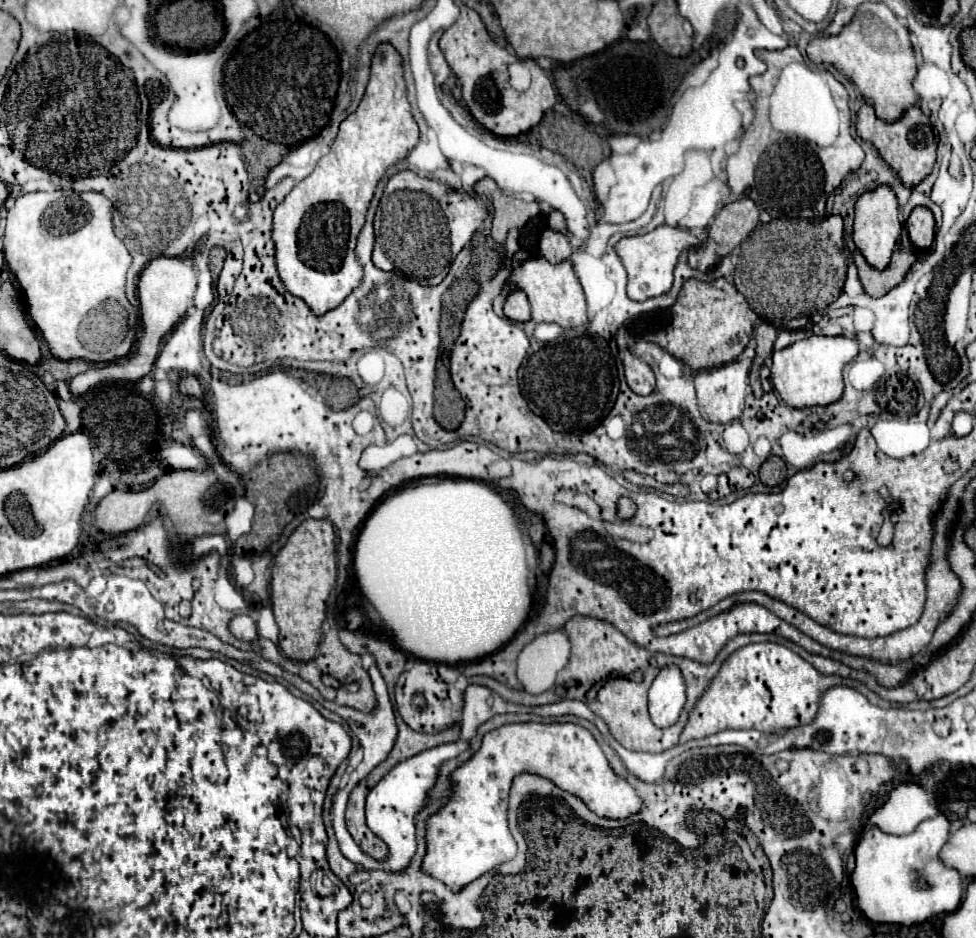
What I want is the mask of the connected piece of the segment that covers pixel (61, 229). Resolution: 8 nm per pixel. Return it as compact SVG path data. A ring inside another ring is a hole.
M33 192L19 196L7 212L3 254L25 290L29 314L47 340L51 354L61 360L81 358L97 362L125 356L135 342L135 320L125 298L125 274L131 254L113 230L113 202L97 192Z

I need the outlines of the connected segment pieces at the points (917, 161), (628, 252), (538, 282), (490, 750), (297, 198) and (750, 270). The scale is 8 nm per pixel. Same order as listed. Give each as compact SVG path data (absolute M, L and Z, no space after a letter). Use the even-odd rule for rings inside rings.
M863 104L857 112L857 122L855 122L857 134L859 138L871 142L881 158L899 174L899 178L903 180L905 186L915 186L919 184L931 170L935 164L935 148L937 148L937 140L933 134L933 128L929 124L929 116L923 114L923 110L919 106L911 106L903 112L903 116L895 122L885 122L881 118L875 116L873 106Z
M667 224L657 226L653 232L647 232L641 236L621 238L615 244L615 250L617 250L617 256L621 258L623 266L627 268L627 274L629 274L627 296L631 300L643 302L647 298L661 296L661 294L669 292L671 284L673 284L673 270L675 270L675 264L677 264L681 250L689 248L689 246L697 246L697 242L701 242L701 240L695 238L693 234L689 234L689 230L673 228Z
M527 256L525 262L529 262L529 270L521 262L523 262L523 258L513 260L511 280L513 280L515 286L529 292L531 320L523 324L525 332L533 332L535 324L539 324L539 322L554 322L563 328L573 328L573 326L581 326L581 324L587 322L585 294L583 294L579 278L575 276L569 260L559 262L559 264L549 264L547 260L543 260L543 256ZM527 274L529 274L529 282L527 282Z
M527 722L527 724L505 724L501 728L495 728L483 736L481 748L457 770L451 772L451 794L447 802L433 812L427 818L427 852L421 864L421 870L447 884L451 892L459 892L479 876L487 874L499 864L505 864L515 858L517 844L507 828L507 800L509 800L509 788L517 774L537 774L541 778L551 780L555 786L559 786L565 792L571 792L579 796L591 812L605 818L629 818L643 808L643 800L637 796L637 792L629 786L625 778L615 774L609 760L605 758L603 750L599 748L597 740L589 730L585 730L579 724L539 724L539 722Z
M379 44L379 46L377 46L377 52L375 52L375 56L373 56L373 60L371 60L371 78L369 78L369 84L367 84L367 90L365 90L365 96L363 96L359 108L357 108L353 114L349 114L349 116L341 122L341 128L339 128L339 134L337 134L333 146L331 146L331 152L325 154L325 156L319 160L319 164L315 166L315 170L313 170L305 180L301 180L299 184L295 184L295 188L285 196L285 200L275 208L275 214L273 214L273 242L275 242L275 248L277 248L277 254L275 254L275 256L277 256L277 270L279 270L279 276L281 276L283 284L287 286L287 290L289 290L291 294L299 296L299 298L303 298L303 300L307 302L307 306L309 306L315 314L323 314L323 312L327 312L327 310L337 308L337 306L345 300L345 296L347 296L355 286L359 286L359 282L361 282L361 266L359 266L359 262L355 260L355 242L357 242L357 236L359 236L359 232L361 232L361 228L363 228L363 224L365 224L365 214L367 214L367 208L369 208L369 204L371 204L371 200L373 200L375 186L377 186L377 182L385 176L387 168L393 166L395 162L399 162L399 160L403 160L403 158L417 146L417 142L419 142L419 128L417 128L417 124L415 124L415 120L413 120L413 116L411 116L411 108L409 108L409 102L407 102L401 54L399 54L391 44Z
M783 216L759 224L741 244L733 284L759 318L773 322L775 308L775 320L781 322L797 316L811 318L813 314L823 312L839 298L845 274L847 262L843 256L841 216L829 216L821 222Z

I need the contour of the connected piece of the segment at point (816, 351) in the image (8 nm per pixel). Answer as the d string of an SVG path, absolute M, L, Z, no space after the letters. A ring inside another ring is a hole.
M811 336L807 340L799 340L779 352L773 352L771 364L771 380L775 392L783 398L785 404L793 408L809 408L809 406L829 406L837 402L843 394L843 366L857 356L857 344L847 336Z

